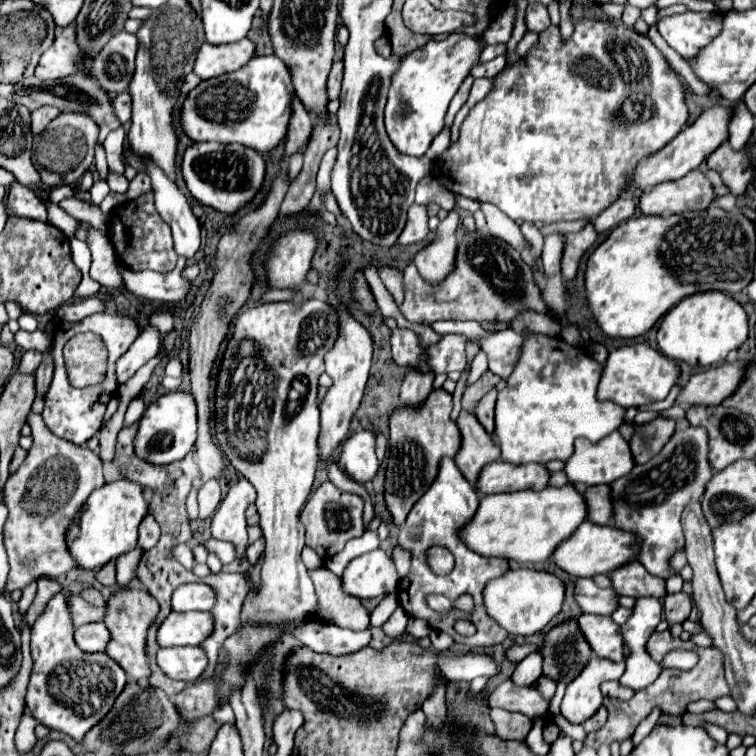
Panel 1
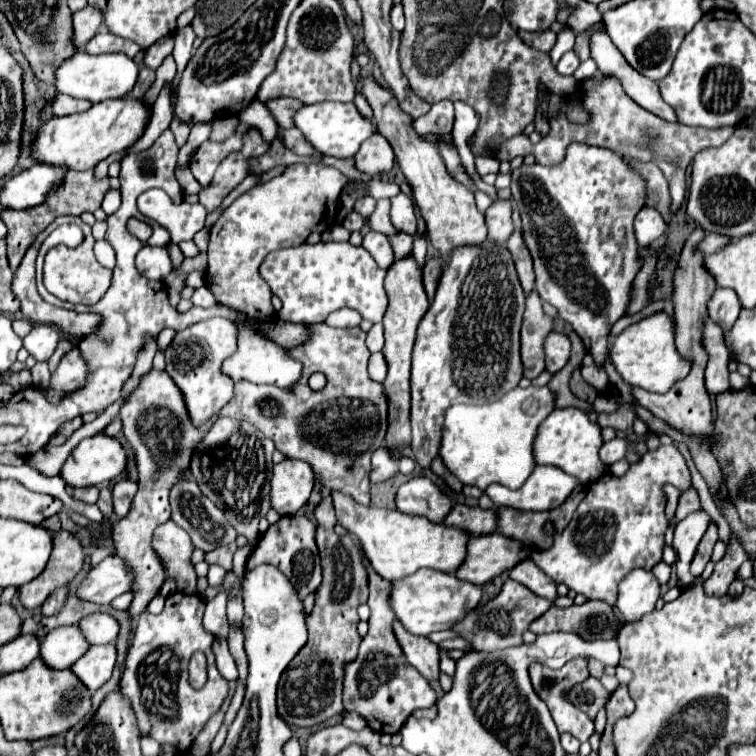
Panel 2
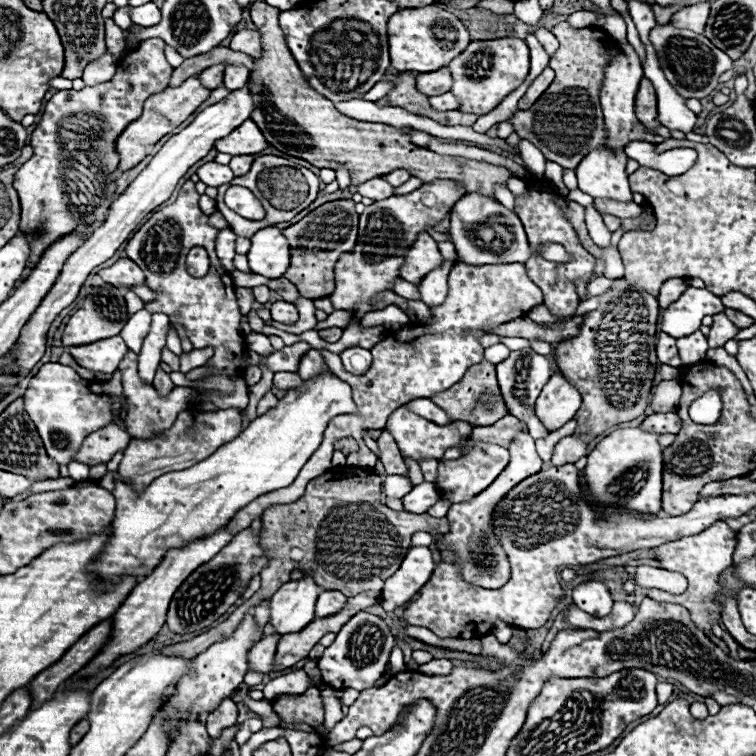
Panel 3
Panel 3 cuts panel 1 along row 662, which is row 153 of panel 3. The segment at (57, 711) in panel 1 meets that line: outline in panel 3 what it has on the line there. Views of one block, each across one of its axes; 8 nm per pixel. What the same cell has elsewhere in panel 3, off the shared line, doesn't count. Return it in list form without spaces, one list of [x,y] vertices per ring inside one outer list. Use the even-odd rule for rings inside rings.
[[[160,38],[142,40],[138,48],[128,50],[128,54],[118,60],[116,74],[108,82],[102,82],[98,86],[84,86],[82,90],[60,90],[52,96],[52,100],[46,102],[42,120],[30,138],[34,154],[14,176],[14,188],[18,190],[22,206],[18,228],[20,232],[28,232],[28,240],[32,240],[32,252],[22,280],[28,278],[28,272],[32,272],[32,268],[40,262],[40,256],[50,244],[54,244],[62,236],[72,234],[78,226],[92,226],[106,218],[106,212],[112,204],[110,198],[114,196],[114,178],[110,178],[110,174],[118,168],[116,136],[120,136],[120,132],[132,120],[136,120],[136,116],[140,116],[144,100],[148,96],[168,86],[170,74],[174,70],[164,58],[164,46],[164,40]]]

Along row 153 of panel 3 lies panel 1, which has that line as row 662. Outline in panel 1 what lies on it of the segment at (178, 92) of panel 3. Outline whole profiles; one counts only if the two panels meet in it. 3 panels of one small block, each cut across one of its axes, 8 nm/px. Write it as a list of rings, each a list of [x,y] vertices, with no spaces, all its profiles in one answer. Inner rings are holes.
[[[124,588],[112,594],[112,598],[106,602],[106,608],[108,610],[104,616],[104,624],[112,632],[112,640],[106,646],[106,654],[112,660],[116,660],[128,676],[132,674],[134,680],[140,680],[140,682],[146,680],[150,676],[150,668],[146,662],[146,638],[148,638],[150,624],[156,620],[160,612],[160,604],[144,590]]]

